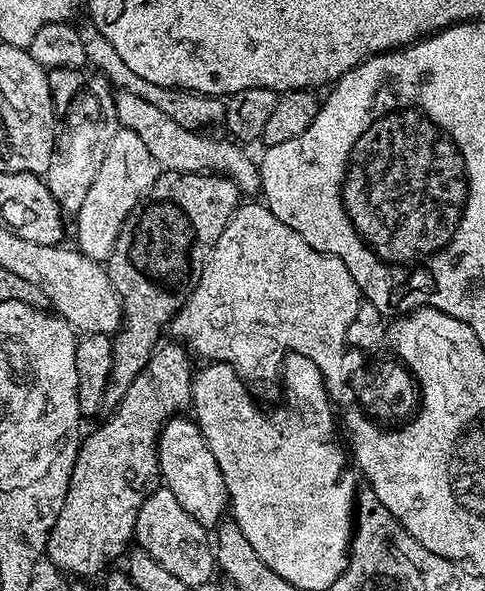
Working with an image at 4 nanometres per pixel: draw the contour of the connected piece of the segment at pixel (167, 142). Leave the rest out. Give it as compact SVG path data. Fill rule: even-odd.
M118 90L114 94L115 113L118 124L124 130L135 133L147 145L151 157L166 171L179 173L212 173L223 175L237 187L238 192L245 197L253 197L261 189L261 169L256 158L248 155L246 148L232 138L212 139L209 133L189 130L167 117L160 109L155 109L150 102L143 101L134 94Z

